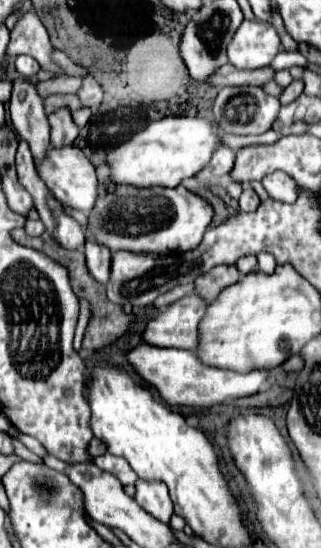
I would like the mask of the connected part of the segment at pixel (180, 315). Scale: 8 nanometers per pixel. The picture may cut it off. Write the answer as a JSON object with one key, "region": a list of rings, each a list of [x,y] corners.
{"region":[[[189,294],[157,314],[147,324],[143,340],[159,348],[195,350],[199,346],[199,322],[205,316],[205,310],[205,298],[199,294]]]}

